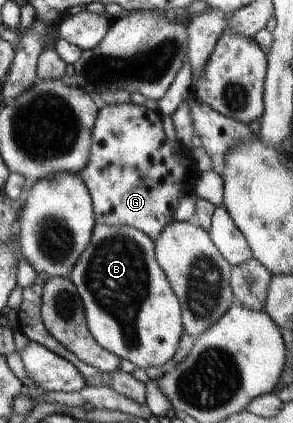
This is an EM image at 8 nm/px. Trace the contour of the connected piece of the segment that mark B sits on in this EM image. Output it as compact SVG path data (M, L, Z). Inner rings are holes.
M98 222L86 249L70 272L70 281L77 287L83 306L87 328L92 337L120 359L132 361L136 367L167 366L178 349L183 331L181 305L167 275L155 258L155 243L149 235L131 225L106 225Z

